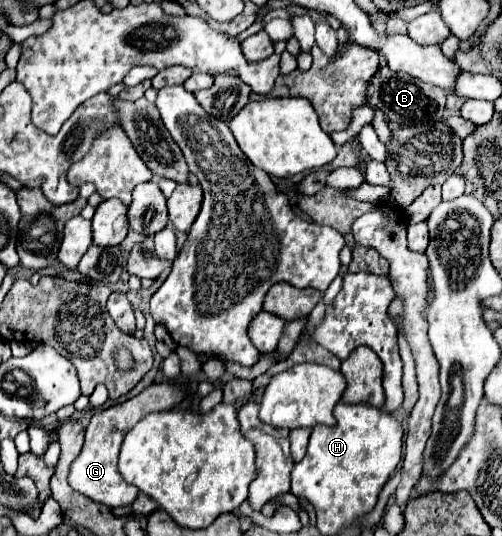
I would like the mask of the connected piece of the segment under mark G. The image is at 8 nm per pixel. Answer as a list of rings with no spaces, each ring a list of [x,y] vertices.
[[[153,383],[147,389],[143,389],[139,395],[135,395],[133,399],[129,399],[129,403],[125,401],[125,403],[113,405],[107,411],[95,413],[93,419],[91,419],[91,423],[89,423],[89,427],[87,427],[87,433],[85,433],[83,451],[79,453],[79,457],[71,465],[69,485],[77,493],[89,497],[95,503],[103,503],[103,505],[109,505],[109,507],[131,505],[135,501],[135,497],[137,497],[139,491],[137,491],[135,485],[129,485],[121,477],[121,473],[117,469],[117,457],[119,457],[121,441],[123,441],[125,433],[129,429],[133,429],[133,425],[137,421],[141,421],[147,413],[171,409],[173,405],[181,403],[183,399],[185,399],[185,395],[177,387],[173,387],[171,383]]]

